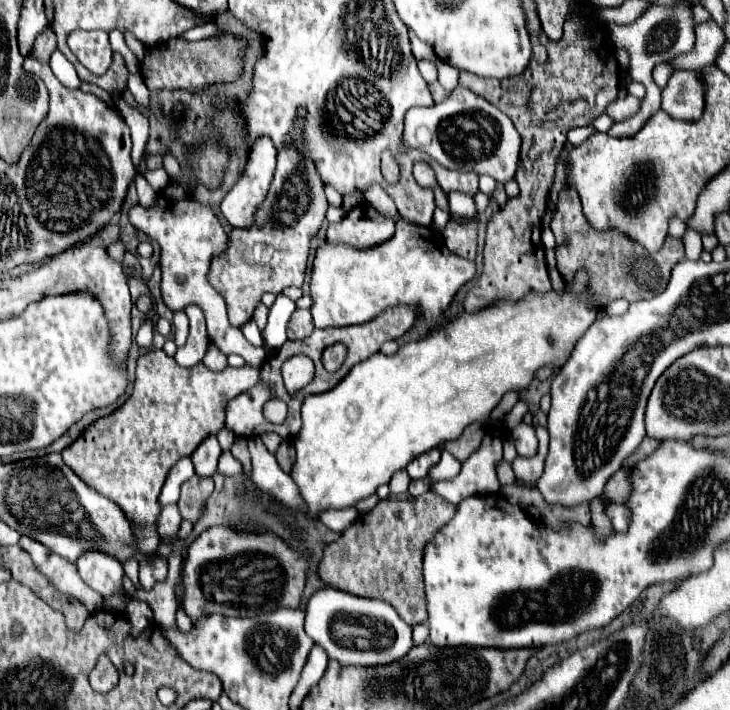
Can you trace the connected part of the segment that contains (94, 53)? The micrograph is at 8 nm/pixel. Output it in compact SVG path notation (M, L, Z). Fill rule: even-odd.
M75 30L68 36L68 46L78 62L92 74L104 74L112 64L108 33L101 30Z

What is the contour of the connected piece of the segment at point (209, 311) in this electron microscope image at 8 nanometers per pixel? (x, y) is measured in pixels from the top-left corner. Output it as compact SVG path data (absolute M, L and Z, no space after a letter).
M170 182L156 198L156 202L150 208L144 208L140 204L132 206L130 222L148 234L152 240L156 240L162 248L160 256L160 268L162 268L162 298L170 310L184 310L188 304L196 304L204 310L206 324L208 324L208 336L210 340L228 356L228 354L240 354L246 364L260 366L266 358L264 348L252 346L240 328L232 326L228 322L226 314L226 302L219 293L212 288L207 280L210 260L220 256L224 248L228 248L228 234L218 222L216 214L210 206L198 202L194 196L190 196L188 188Z

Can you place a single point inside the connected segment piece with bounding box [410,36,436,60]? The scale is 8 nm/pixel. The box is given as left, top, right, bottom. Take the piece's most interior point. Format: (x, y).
(421, 51)

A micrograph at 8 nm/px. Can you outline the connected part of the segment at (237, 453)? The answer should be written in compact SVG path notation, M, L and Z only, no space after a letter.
M244 436L234 438L230 452L232 452L232 456L234 456L236 460L240 460L240 462L244 464L244 474L246 474L246 478L250 478L250 454L248 454L246 438L244 438Z

